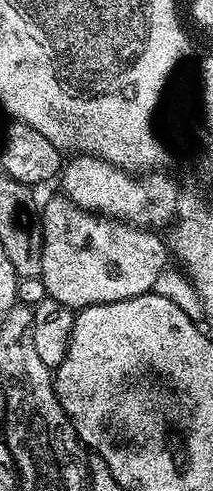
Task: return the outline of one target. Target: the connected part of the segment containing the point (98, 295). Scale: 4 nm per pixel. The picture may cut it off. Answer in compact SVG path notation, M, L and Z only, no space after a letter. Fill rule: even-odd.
M67 197L52 199L38 215L38 254L40 265L38 279L44 282L43 294L49 299L73 309L90 305L102 305L114 301L126 301L152 291L155 278L169 266L169 248L151 230L125 223L119 219L107 219L105 215L93 215L74 205Z

